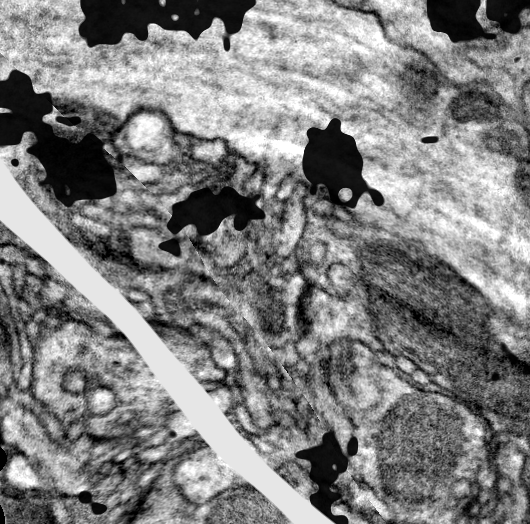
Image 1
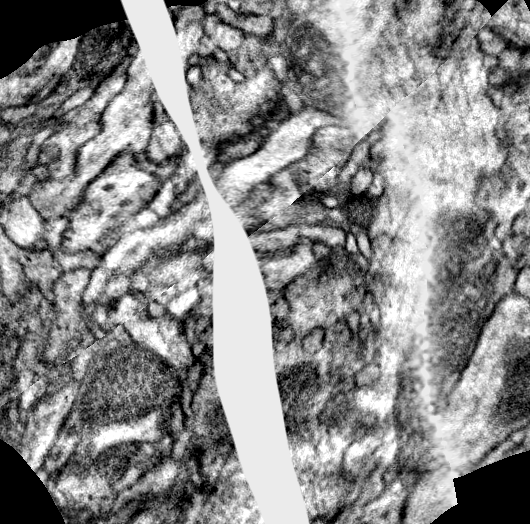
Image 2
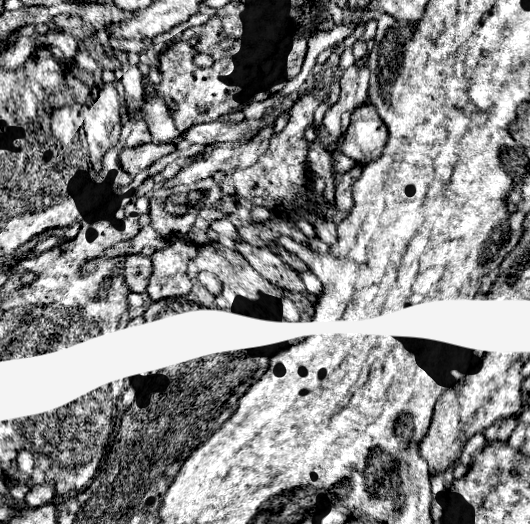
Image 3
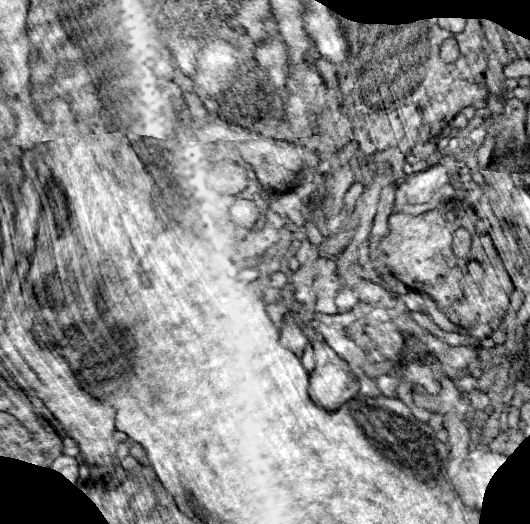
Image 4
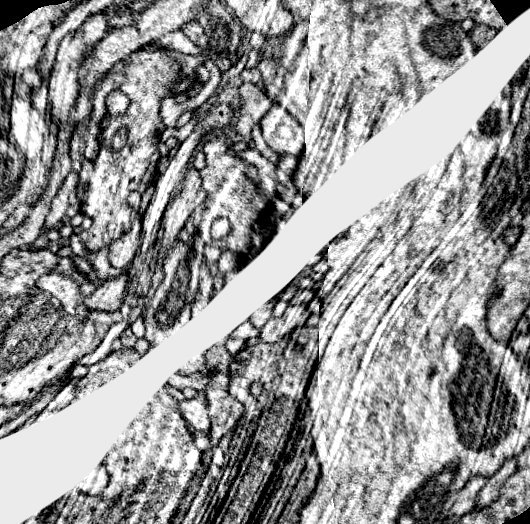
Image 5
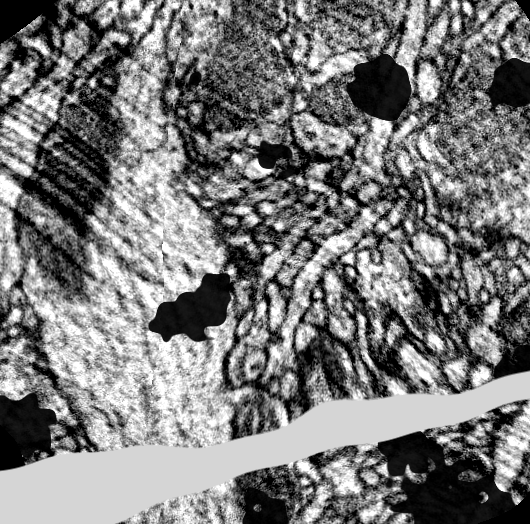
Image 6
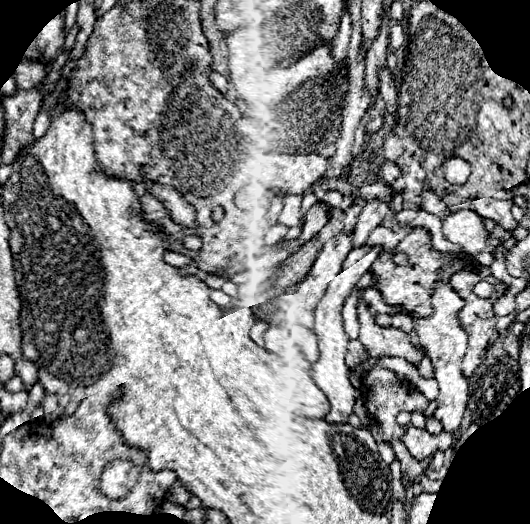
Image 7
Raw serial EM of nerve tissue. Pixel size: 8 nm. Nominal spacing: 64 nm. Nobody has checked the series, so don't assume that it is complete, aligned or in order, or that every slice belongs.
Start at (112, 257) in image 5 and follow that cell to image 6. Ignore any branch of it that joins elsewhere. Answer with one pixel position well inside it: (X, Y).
(425, 248)

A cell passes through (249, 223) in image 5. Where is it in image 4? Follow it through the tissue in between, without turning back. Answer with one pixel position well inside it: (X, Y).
(326, 285)

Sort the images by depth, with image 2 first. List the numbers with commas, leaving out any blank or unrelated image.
2, 7, 6, 4, 1, 3, 5

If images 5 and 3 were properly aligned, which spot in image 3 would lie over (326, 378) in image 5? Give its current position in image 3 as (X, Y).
(269, 393)

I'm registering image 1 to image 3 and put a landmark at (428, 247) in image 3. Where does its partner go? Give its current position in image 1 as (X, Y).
(278, 60)

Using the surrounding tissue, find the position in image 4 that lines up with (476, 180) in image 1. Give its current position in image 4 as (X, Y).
(95, 247)

